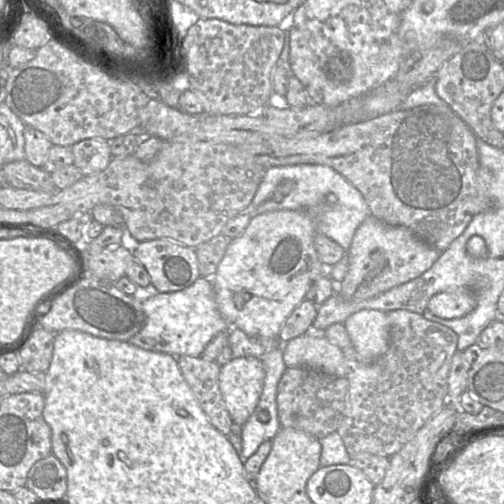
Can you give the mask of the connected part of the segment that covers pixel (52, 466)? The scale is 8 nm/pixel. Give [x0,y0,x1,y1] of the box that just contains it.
[26,453,67,498]

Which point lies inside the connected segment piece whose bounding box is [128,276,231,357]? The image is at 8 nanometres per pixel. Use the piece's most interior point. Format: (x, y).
(182, 323)

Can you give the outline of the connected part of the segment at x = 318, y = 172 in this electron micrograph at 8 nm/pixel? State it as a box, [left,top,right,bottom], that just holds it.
[250,164,371,284]

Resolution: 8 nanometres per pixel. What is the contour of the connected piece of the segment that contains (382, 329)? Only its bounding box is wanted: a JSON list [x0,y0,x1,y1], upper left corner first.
[344,310,390,364]

